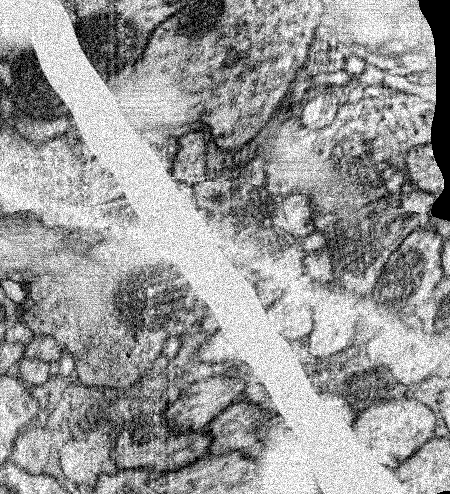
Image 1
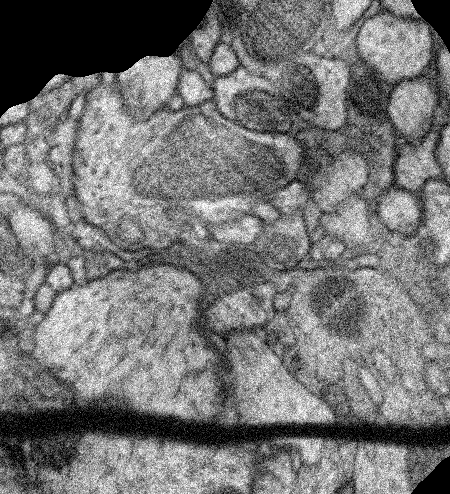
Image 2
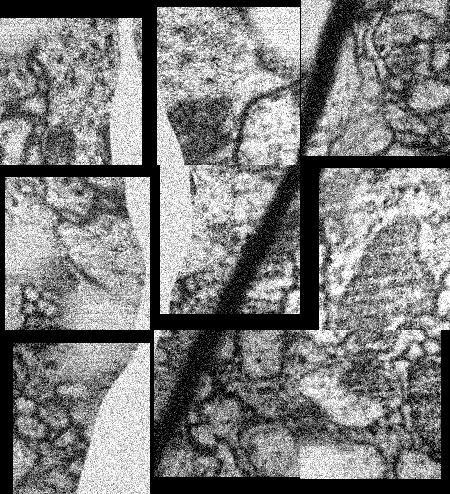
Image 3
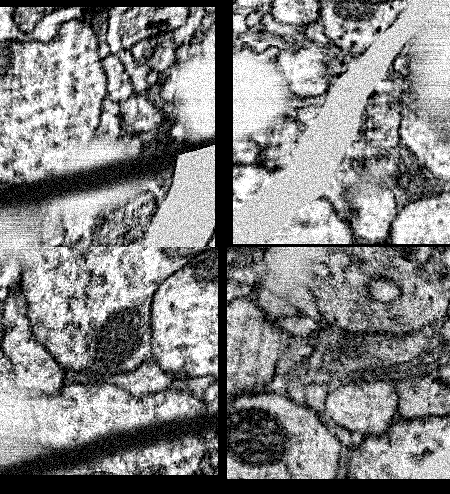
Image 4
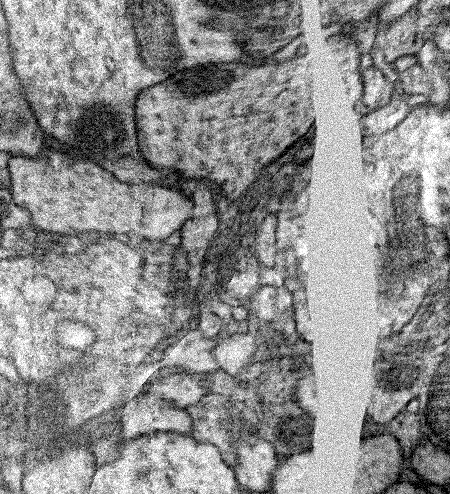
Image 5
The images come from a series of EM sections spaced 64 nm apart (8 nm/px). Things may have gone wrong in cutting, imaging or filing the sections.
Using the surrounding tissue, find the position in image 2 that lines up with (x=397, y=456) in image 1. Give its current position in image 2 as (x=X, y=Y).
(x=417, y=30)

